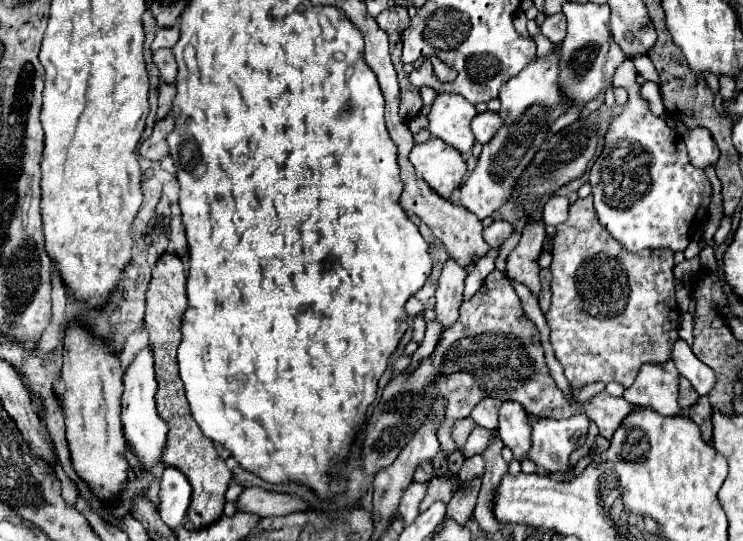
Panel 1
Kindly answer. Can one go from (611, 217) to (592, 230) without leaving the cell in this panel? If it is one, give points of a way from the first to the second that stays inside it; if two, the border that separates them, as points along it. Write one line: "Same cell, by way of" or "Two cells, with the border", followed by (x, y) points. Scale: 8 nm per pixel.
Two cells, with the border (593, 197), (593, 205), (600, 219), (600, 224), (603, 224), (609, 235), (612, 235), (612, 238), (621, 244)

